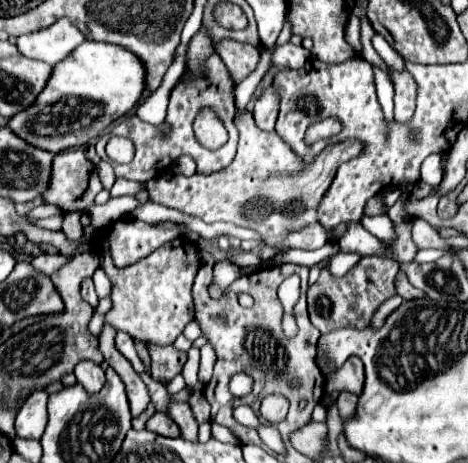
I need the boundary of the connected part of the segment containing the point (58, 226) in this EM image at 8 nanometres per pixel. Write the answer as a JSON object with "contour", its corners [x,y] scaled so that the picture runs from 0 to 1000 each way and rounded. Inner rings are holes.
{"contour":[[[135,462],[96,471],[90,475],[79,475],[79,477],[66,475],[60,467],[56,467],[56,473],[64,484],[100,492],[113,499],[124,499],[132,495]]]}

